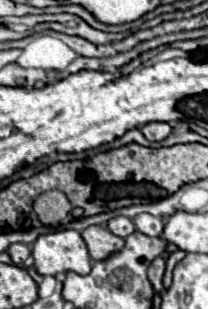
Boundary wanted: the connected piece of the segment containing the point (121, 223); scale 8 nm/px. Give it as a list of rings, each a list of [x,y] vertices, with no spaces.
[[[114,217],[114,219],[110,219],[108,221],[108,229],[114,233],[114,235],[118,235],[118,237],[128,237],[128,233],[132,233],[136,227],[134,227],[134,223],[128,219],[128,217]]]

